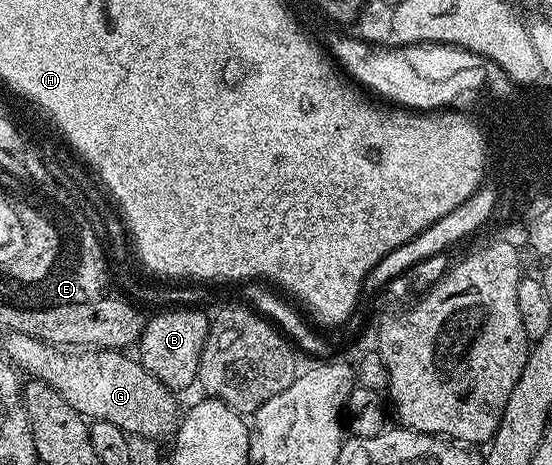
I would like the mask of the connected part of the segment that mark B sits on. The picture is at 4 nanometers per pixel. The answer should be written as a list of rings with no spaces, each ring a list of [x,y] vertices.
[[[172,306],[167,310],[157,311],[157,316],[149,315],[147,324],[138,341],[139,363],[171,390],[188,388],[197,383],[200,375],[200,359],[204,343],[208,337],[209,317],[203,316],[196,306]]]

